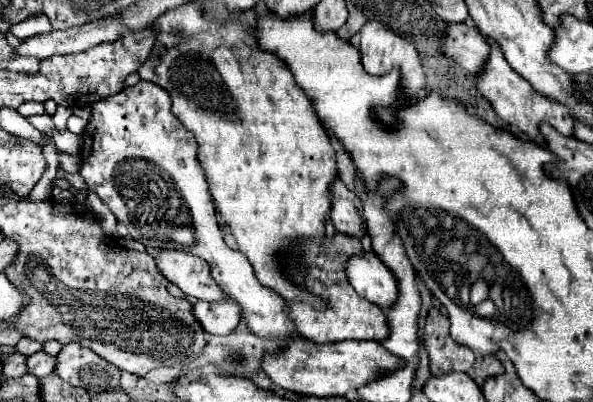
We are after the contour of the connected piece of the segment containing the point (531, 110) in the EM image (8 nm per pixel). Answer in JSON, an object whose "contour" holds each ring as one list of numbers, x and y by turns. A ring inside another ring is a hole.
{"contour":[[491,43,491,51,489,51,489,57,485,61,485,67,483,71,477,73,477,91,491,103,491,107,495,109,495,113,509,125,517,127,519,131,527,133,535,143,543,143,543,137,539,133,539,125,541,123,549,123,551,127,555,127,559,133,563,135,573,135,573,115,571,111,557,103,557,101,551,101,549,97,537,93,529,81,525,81,521,75,517,75,509,63,505,61,503,57,503,51,501,47,497,47,497,43]]}

